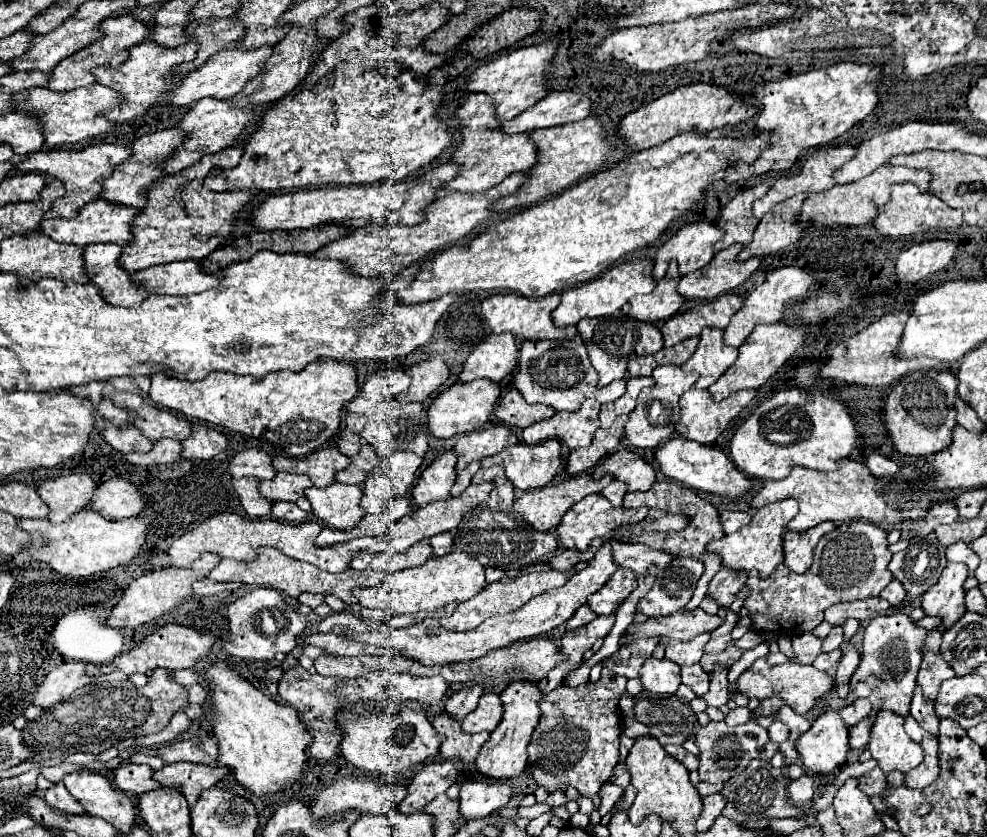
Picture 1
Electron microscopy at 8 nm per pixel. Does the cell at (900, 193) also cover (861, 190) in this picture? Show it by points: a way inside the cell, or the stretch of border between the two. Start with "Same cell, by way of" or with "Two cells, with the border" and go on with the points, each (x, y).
Two cells, with the border (872, 223), (873, 218), (877, 215), (877, 210), (889, 201), (890, 189), (893, 184), (910, 182), (918, 186), (921, 192), (928, 191)

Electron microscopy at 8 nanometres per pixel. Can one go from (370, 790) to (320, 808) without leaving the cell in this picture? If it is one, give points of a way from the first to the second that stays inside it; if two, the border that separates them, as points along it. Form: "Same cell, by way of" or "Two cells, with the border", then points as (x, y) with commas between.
Same cell, by way of (343, 798)

